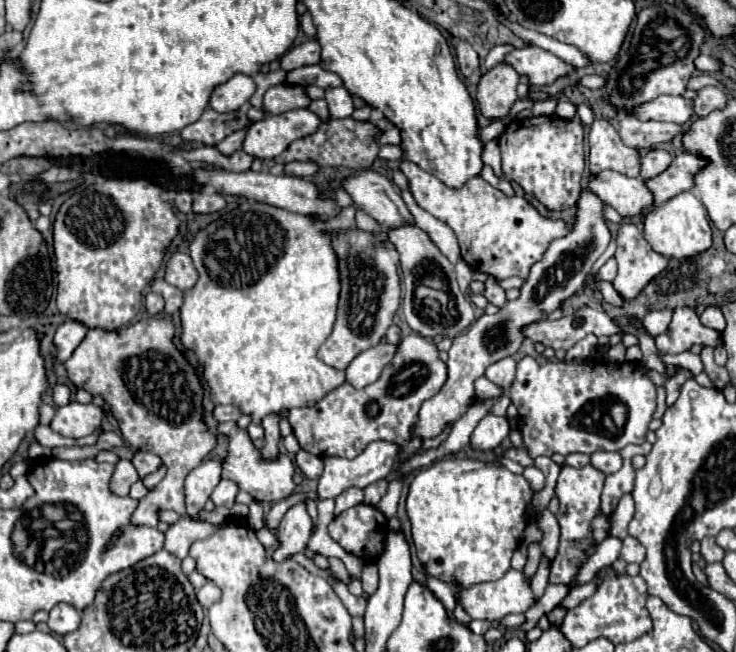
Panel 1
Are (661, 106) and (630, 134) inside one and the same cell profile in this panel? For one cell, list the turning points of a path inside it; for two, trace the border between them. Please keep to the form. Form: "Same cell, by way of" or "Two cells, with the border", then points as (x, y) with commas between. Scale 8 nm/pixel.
Two cells, with the border (622, 113), (624, 115), (633, 115), (635, 118), (637, 118), (637, 120), (642, 120), (643, 122), (674, 122), (675, 124), (681, 126)

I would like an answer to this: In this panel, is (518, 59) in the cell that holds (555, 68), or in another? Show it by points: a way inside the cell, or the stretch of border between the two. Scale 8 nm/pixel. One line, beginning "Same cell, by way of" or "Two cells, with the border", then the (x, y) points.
Same cell, by way of (536, 66)

